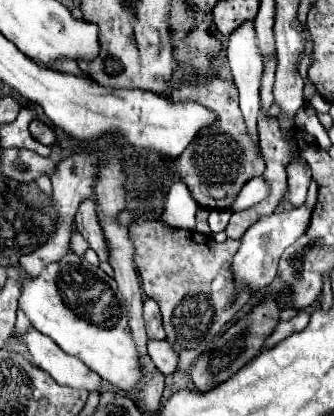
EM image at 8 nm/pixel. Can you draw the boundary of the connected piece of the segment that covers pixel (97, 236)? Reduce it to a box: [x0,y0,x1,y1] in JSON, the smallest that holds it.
[76,198,110,262]

